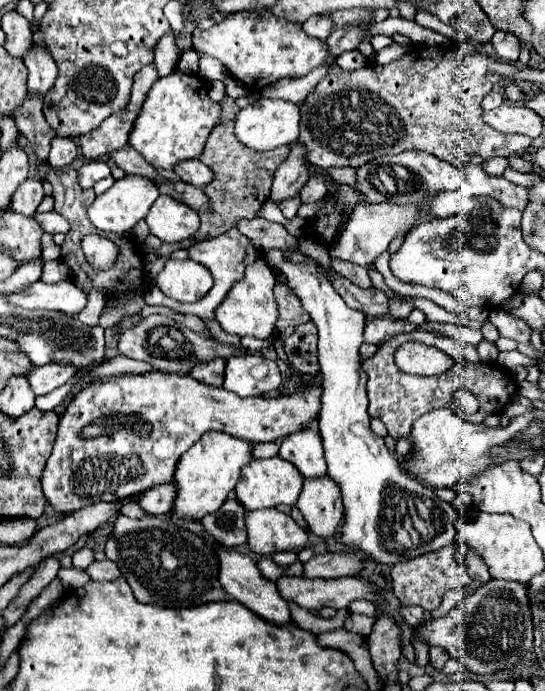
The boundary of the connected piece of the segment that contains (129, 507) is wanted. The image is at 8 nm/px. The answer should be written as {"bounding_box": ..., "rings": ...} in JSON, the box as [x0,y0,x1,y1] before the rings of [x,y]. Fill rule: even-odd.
{"bounding_box":[120,501,150,519],"rings":[[[128,501],[128,503],[124,503],[124,505],[120,507],[120,513],[122,513],[122,515],[126,515],[126,517],[132,517],[132,519],[142,519],[142,517],[150,517],[148,513],[144,513],[144,511],[140,509],[140,505],[138,505],[136,501]]]}

